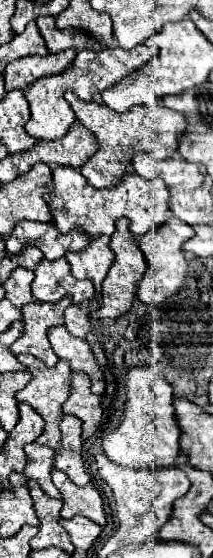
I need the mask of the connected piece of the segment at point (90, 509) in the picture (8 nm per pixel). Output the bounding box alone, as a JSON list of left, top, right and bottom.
[52,469,106,525]

